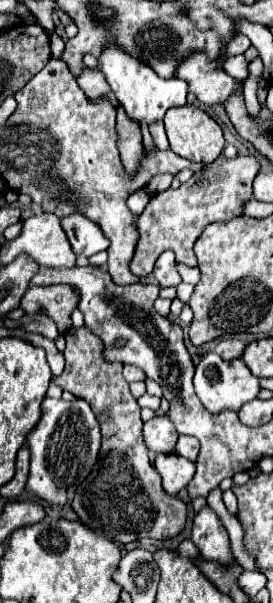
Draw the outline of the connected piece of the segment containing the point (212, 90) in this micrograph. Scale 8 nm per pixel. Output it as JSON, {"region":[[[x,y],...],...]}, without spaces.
{"region":[[[193,50],[175,68],[173,76],[185,80],[189,92],[193,92],[203,104],[223,104],[223,98],[237,90],[237,82],[223,68],[217,68],[217,60],[207,58],[201,50]]]}

